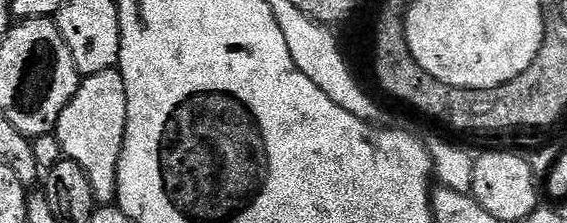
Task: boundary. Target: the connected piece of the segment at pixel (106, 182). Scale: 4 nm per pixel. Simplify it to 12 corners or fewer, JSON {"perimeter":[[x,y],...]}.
{"perimeter":[[117,68],[82,77],[56,130],[94,200],[118,196],[128,95]]}

